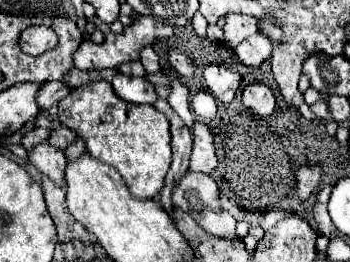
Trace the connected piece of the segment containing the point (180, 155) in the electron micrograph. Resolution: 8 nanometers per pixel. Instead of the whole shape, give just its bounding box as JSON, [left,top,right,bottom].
[153,99,191,215]

